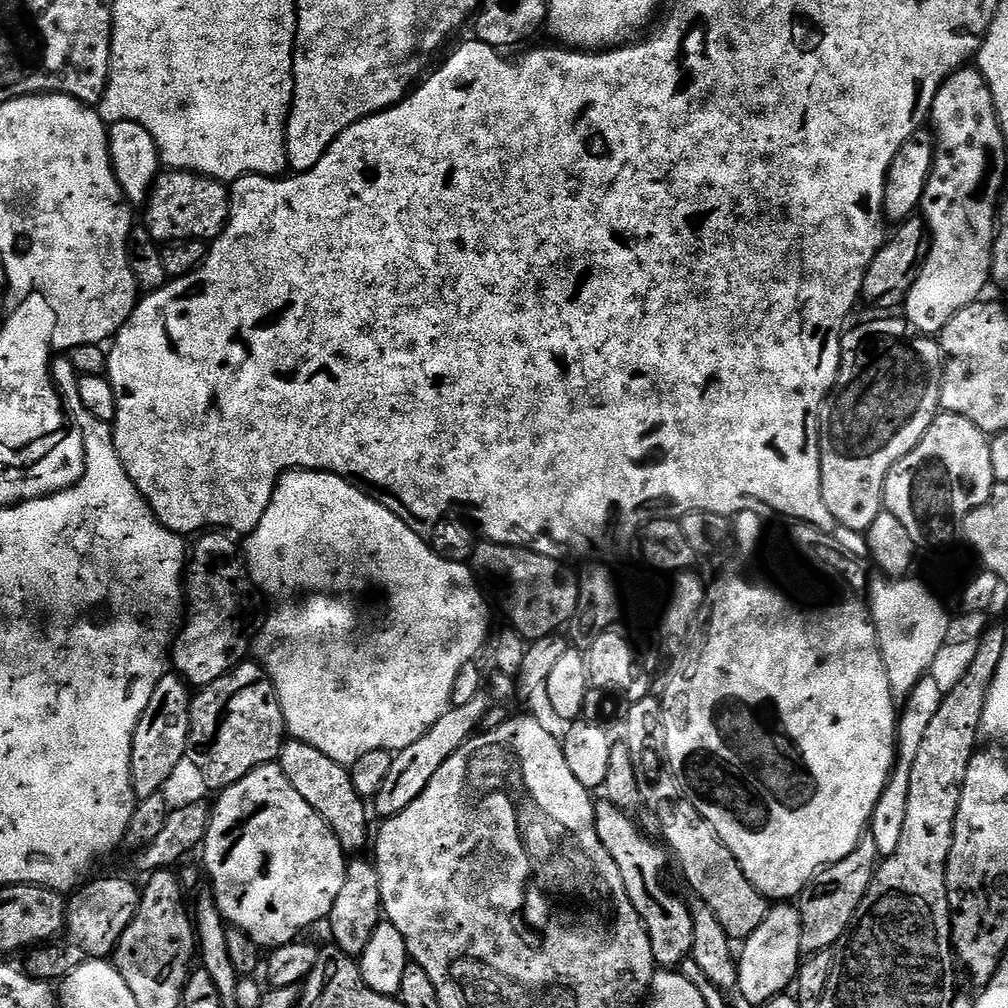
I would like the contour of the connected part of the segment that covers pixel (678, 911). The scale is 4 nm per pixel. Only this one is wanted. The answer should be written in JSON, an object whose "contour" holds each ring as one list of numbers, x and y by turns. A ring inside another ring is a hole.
{"contour":[[600,798,595,801,595,806,598,838,602,838,608,860,616,867,615,875,622,882,634,910,648,932,650,950,657,965,664,970,679,969,680,963,692,955,694,924,689,905,683,904,674,893,664,889,665,853,662,850,660,853,659,848,640,833,635,822,616,804,610,803,607,798]]}

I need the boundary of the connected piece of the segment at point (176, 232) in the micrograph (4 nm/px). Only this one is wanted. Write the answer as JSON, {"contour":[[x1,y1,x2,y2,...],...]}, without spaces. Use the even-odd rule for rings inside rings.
{"contour":[[164,170,152,184,146,205,146,231,153,240,163,242,211,242,224,231,230,211,230,192,221,181,198,176,187,170]]}

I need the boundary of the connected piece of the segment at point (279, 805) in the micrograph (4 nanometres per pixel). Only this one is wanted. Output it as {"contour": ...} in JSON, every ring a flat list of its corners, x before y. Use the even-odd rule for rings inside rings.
{"contour":[[279,763,263,764,250,770,246,778,234,782,217,796,220,797,216,804,211,805,212,817,206,830,202,853,203,871,206,880,212,883,210,895,224,923,245,932,261,949,271,950,281,948,283,944,291,944,311,924,319,920,320,923,327,921,334,901,342,891,342,882,346,882,346,853,314,806,310,806,310,802,306,802,306,798,302,798,294,786,290,786]]}

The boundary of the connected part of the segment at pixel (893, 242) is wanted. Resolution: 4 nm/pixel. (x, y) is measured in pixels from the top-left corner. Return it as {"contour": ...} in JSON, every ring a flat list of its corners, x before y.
{"contour":[[923,219,905,220,895,231,893,236,891,233,890,238,885,239,874,262,870,262,860,291,863,303,866,302,870,307,877,308,880,311,877,313,880,314,891,313,888,312,891,308,899,309,903,305,922,270,924,259,928,257,930,233,928,225,924,223]]}

